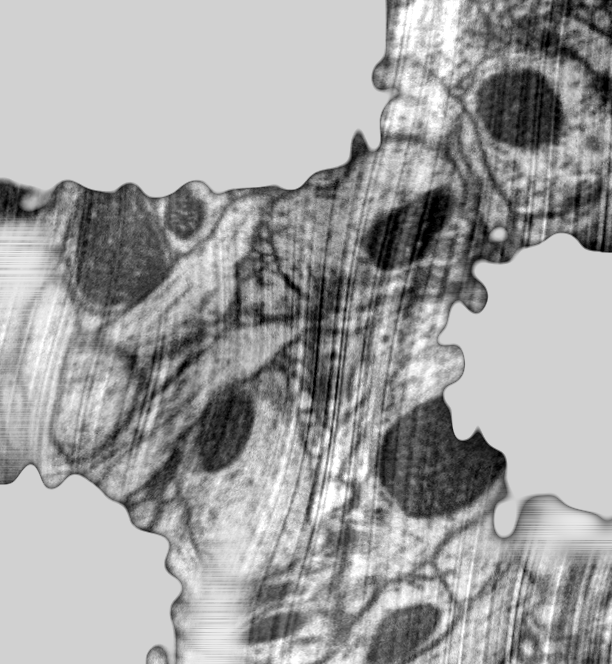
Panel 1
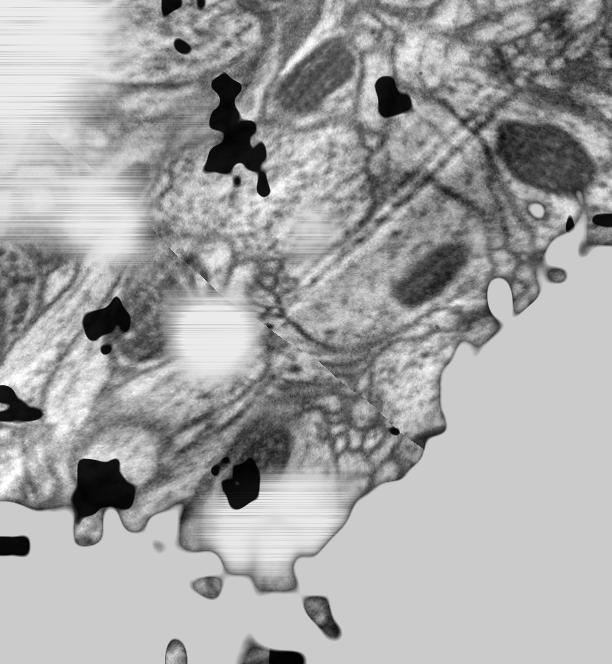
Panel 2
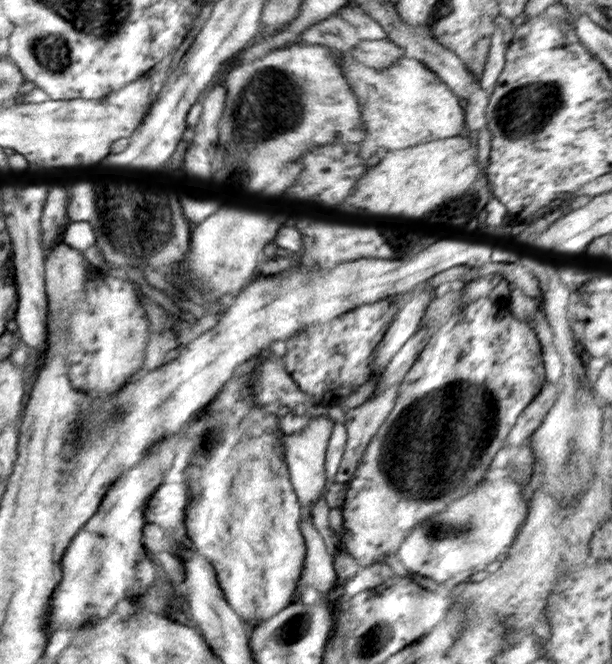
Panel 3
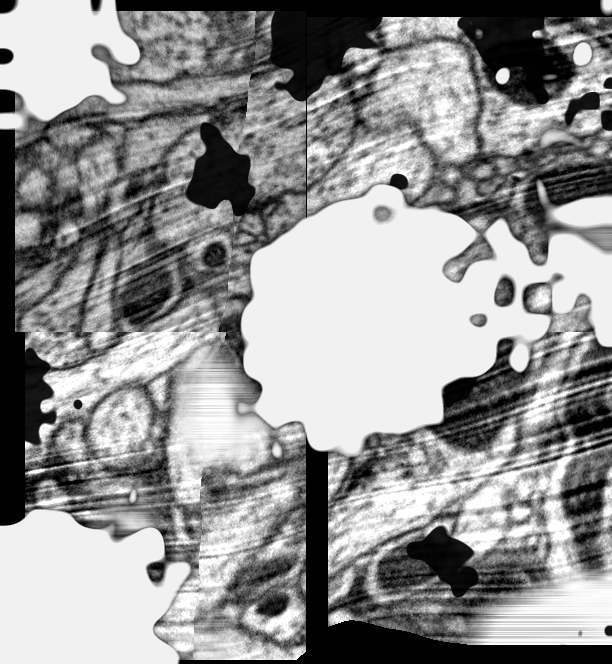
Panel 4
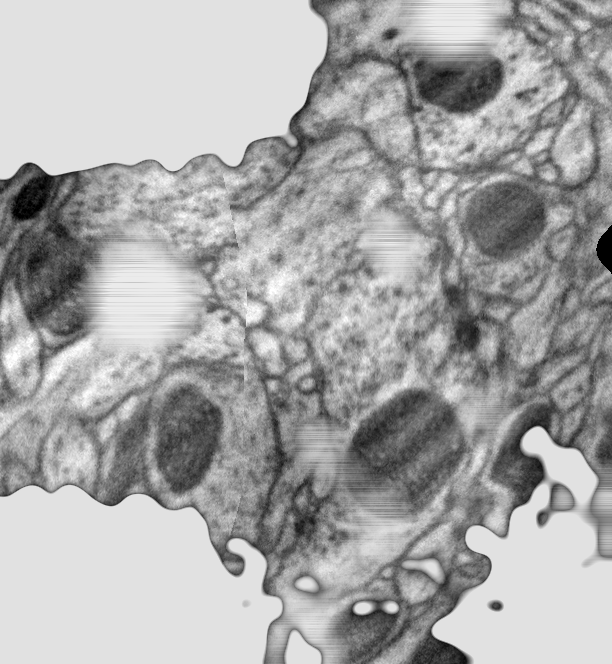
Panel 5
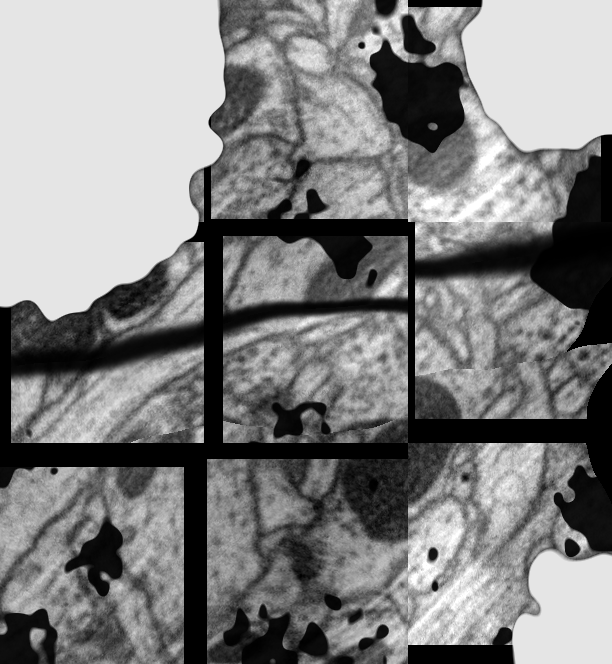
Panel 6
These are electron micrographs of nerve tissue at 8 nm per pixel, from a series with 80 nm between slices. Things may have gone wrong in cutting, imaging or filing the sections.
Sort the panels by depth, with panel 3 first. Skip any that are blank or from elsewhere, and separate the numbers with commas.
3, 6, 1, 2, 5, 4

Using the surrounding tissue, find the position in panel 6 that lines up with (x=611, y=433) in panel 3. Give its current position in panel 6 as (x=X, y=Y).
(x=552, y=447)

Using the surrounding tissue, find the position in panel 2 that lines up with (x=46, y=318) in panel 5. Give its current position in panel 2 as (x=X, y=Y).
(x=132, y=348)

